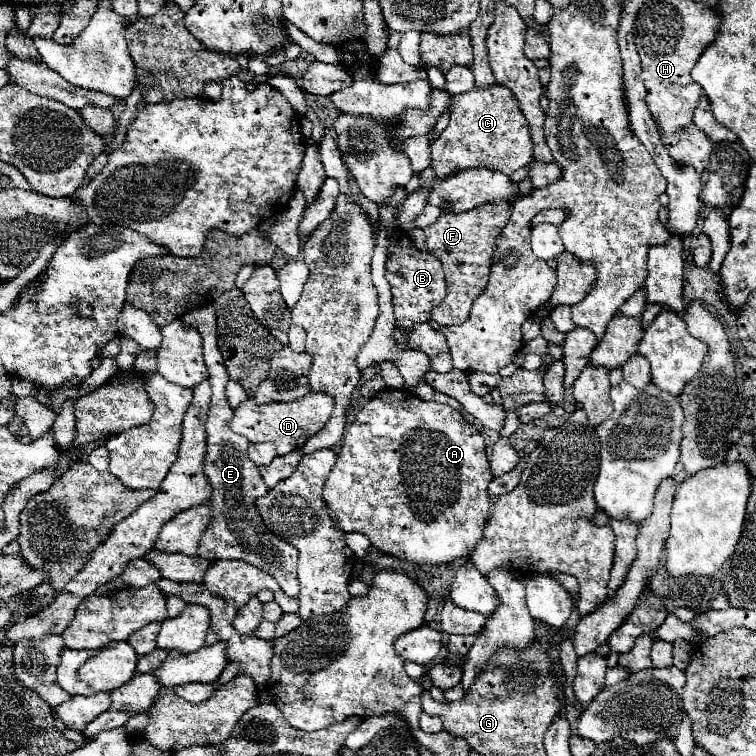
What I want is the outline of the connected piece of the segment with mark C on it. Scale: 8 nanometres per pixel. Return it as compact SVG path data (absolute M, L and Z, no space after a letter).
M495 85L489 89L473 89L451 99L451 121L447 129L439 135L439 139L431 141L431 155L433 155L431 167L437 173L437 181L441 181L459 169L471 169L471 167L485 167L491 171L517 171L519 167L531 163L533 143L527 121L519 111L517 99L509 93L507 87Z

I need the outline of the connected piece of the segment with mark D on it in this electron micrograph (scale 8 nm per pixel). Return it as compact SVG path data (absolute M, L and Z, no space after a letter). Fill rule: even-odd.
M309 391L305 397L289 403L257 405L253 399L247 399L235 409L233 419L229 421L229 427L235 433L245 435L251 443L273 443L277 447L277 453L285 455L293 449L303 447L303 443L311 435L321 431L329 421L331 411L333 411L333 397L323 395L323 391Z

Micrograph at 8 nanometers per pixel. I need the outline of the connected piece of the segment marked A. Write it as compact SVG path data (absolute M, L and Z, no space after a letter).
M383 389L359 407L353 421L345 427L343 447L325 481L323 499L337 515L343 531L367 535L377 549L401 561L439 565L471 555L477 541L481 541L489 513L487 485L491 479L483 437L459 411L449 405L423 401L409 391Z

